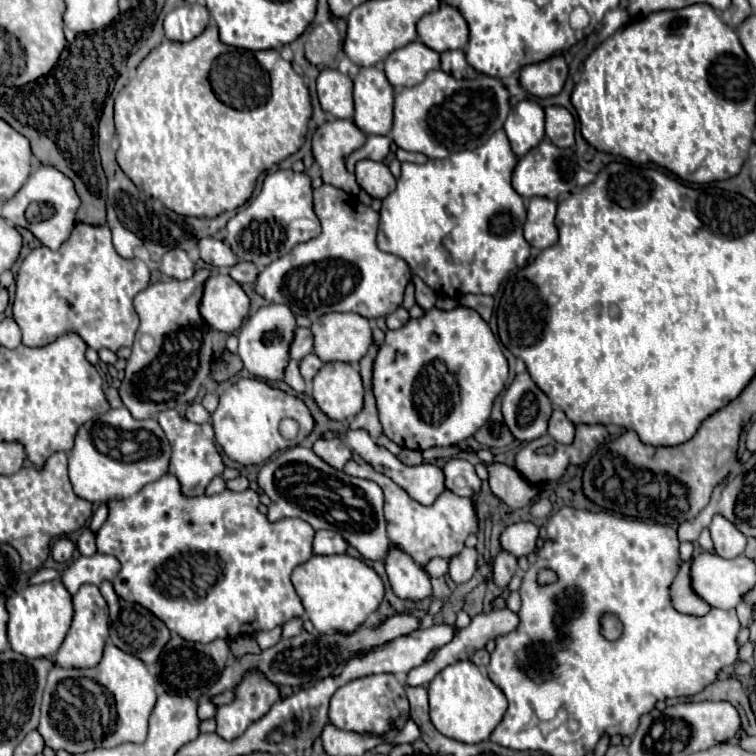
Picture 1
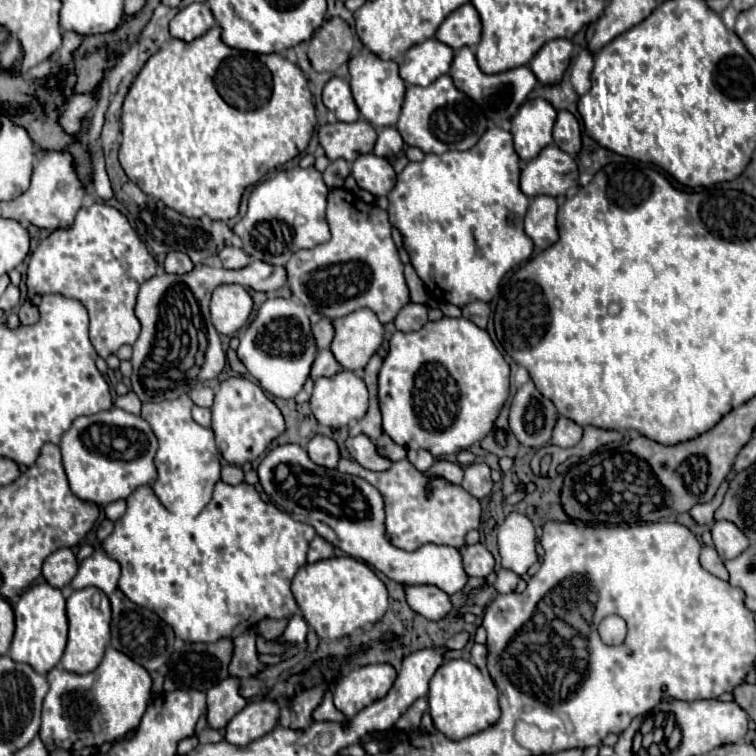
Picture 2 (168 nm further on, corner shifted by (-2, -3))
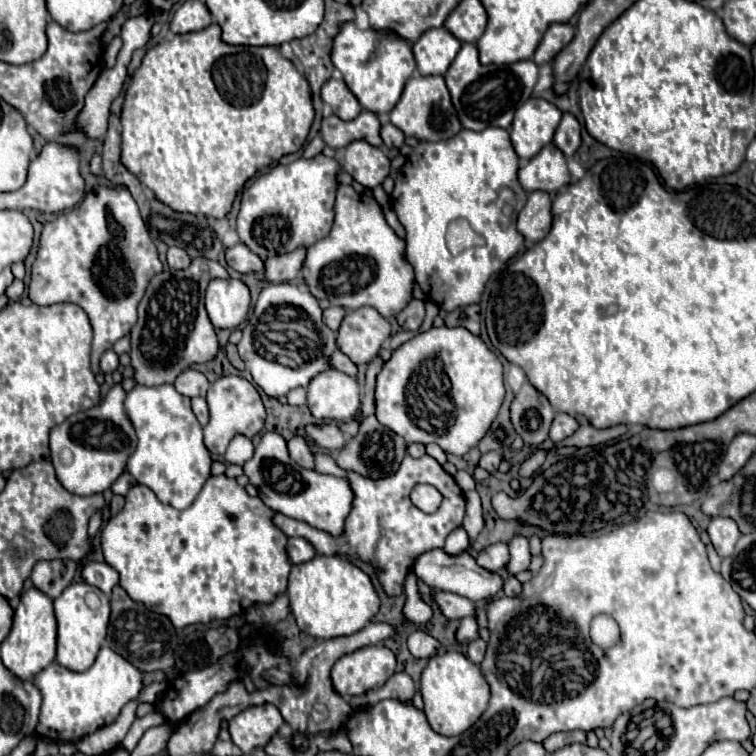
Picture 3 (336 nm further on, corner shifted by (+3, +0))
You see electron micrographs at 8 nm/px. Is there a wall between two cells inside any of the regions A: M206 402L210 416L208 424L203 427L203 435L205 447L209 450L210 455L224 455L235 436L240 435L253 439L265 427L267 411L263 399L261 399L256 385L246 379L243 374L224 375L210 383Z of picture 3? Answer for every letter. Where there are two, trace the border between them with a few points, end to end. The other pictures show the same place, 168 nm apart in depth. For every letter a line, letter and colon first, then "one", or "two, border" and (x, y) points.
A: one

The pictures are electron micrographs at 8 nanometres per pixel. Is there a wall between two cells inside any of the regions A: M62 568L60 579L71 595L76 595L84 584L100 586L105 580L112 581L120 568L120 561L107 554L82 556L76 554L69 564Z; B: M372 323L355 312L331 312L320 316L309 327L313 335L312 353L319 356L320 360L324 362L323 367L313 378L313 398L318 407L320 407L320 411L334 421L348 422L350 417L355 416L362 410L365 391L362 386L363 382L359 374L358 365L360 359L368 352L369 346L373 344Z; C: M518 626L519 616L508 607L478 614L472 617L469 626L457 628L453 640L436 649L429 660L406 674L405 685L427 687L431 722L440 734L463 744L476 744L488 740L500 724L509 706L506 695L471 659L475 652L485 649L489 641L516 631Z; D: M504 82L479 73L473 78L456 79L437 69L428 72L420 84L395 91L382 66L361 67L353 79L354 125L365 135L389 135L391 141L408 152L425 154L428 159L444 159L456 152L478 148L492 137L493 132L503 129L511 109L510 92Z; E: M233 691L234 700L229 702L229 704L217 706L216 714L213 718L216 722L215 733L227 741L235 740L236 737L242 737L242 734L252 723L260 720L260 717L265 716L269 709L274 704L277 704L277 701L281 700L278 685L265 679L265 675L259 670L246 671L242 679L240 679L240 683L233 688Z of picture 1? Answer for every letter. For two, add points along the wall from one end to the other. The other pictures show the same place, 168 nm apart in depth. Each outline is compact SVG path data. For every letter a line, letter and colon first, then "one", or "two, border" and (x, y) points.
A: one
B: two, border (324, 363), (329, 361), (346, 361), (357, 366)
C: two, border (470, 660), (463, 659), (450, 663), (427, 686)
D: two, border (395, 91), (392, 103), (392, 124), (389, 134)
E: one

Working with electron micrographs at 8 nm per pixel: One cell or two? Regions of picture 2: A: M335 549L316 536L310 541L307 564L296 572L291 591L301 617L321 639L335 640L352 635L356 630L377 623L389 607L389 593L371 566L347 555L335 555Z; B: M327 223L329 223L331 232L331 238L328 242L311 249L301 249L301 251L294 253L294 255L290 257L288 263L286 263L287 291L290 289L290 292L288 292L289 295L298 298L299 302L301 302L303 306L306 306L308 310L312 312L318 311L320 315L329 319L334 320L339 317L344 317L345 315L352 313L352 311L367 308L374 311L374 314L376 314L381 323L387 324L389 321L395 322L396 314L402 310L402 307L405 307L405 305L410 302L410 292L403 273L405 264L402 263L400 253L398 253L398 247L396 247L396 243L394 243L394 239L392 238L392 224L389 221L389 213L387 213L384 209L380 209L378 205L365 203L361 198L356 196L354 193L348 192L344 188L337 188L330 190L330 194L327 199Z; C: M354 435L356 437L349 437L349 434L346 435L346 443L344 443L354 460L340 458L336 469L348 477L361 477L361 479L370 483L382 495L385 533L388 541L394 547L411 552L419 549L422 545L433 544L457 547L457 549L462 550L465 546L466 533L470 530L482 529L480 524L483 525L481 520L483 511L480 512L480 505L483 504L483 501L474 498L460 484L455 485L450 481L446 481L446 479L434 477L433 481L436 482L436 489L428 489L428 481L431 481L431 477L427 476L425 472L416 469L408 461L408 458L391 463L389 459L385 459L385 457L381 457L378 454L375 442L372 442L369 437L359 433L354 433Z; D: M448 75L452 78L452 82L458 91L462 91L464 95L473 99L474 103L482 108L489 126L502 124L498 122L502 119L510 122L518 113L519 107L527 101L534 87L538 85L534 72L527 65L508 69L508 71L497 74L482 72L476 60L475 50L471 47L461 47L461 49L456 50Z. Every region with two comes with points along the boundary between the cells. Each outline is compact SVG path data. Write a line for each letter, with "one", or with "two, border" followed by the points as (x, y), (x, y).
A: two, border (336, 555), (321, 559), (307, 564)
B: one
C: two, border (354, 460), (365, 468), (372, 470), (384, 470), (392, 463)
D: one

